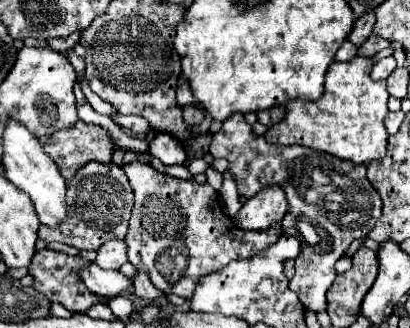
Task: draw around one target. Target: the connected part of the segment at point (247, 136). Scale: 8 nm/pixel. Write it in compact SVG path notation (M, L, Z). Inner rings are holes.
M239 112L229 116L221 130L213 134L209 152L213 158L227 158L231 162L229 172L235 176L241 196L251 198L269 184L279 184L285 190L289 210L281 220L283 234L301 240L301 252L295 258L295 276L289 282L289 288L299 296L305 308L323 312L327 308L325 292L335 280L335 262L353 240L367 236L381 216L381 198L373 188L365 190L367 166L305 146L281 148L269 146L267 142L259 144L255 142L251 126ZM351 196L355 198L355 204L349 204L353 202ZM323 202L327 202L327 208L321 208Z

